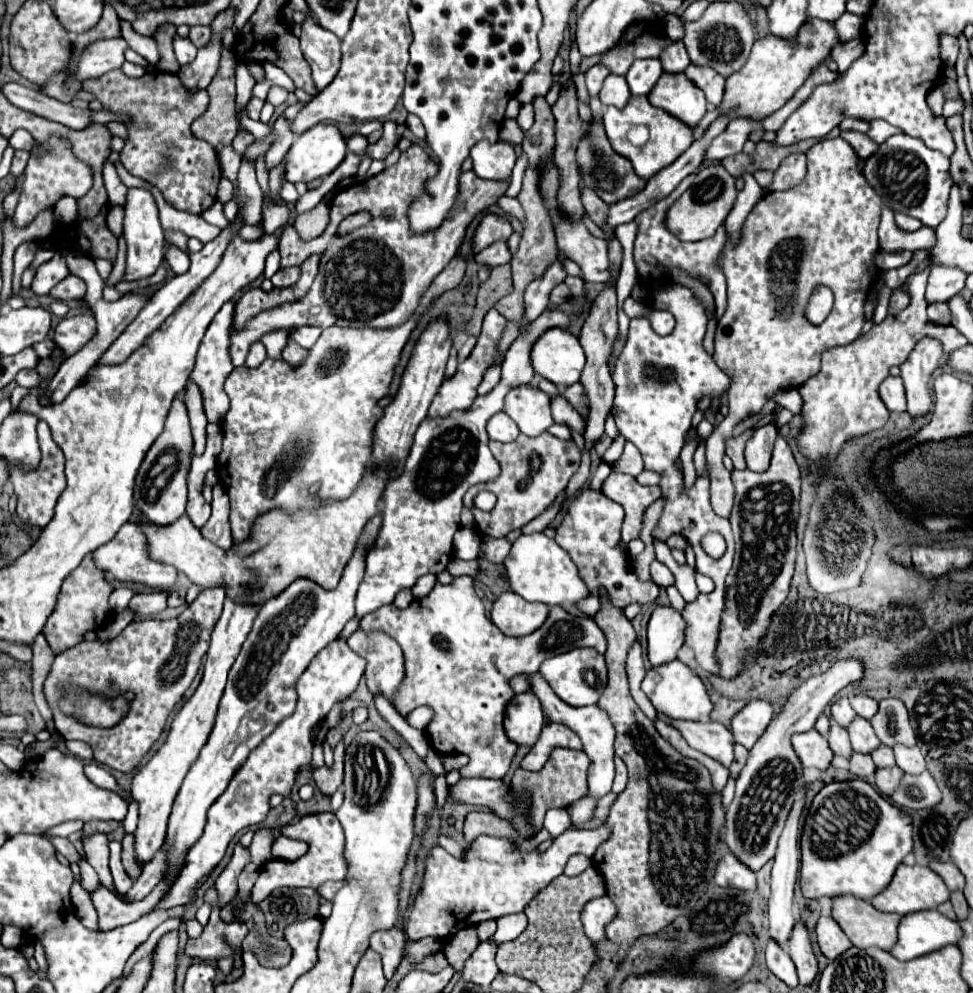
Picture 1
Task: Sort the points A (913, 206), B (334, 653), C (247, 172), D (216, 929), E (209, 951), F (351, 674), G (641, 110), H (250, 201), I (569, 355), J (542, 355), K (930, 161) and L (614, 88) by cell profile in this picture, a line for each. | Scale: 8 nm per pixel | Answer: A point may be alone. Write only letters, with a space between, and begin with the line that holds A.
A K
B F
C H
D E
G
I J
L

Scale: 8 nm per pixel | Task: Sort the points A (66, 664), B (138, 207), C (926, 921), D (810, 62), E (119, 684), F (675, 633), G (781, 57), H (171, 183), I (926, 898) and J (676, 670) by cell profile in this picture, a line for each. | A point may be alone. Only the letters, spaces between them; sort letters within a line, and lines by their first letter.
A E
B
C
D G
F
H
I
J

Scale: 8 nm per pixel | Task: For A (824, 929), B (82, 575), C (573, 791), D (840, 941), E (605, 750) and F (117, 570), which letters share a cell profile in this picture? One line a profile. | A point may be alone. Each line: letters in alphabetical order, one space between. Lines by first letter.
A D
B
C
E
F

